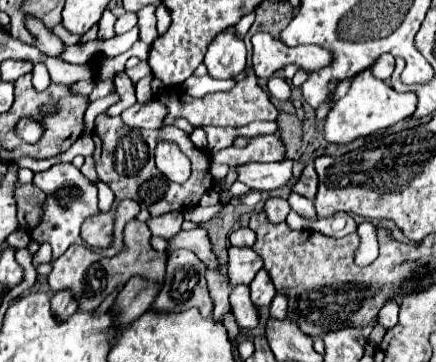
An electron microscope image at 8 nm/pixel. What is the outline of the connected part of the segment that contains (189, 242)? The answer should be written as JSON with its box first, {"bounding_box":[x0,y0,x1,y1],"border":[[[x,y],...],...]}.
{"bounding_box":[169,227,215,263],"border":[[[195,227],[191,231],[179,231],[175,237],[171,237],[169,241],[169,251],[175,251],[175,249],[189,249],[193,251],[203,263],[207,263],[207,259],[213,259],[215,253],[211,251],[211,243],[209,243],[209,237],[207,237],[207,231],[201,229],[201,227]]]}

